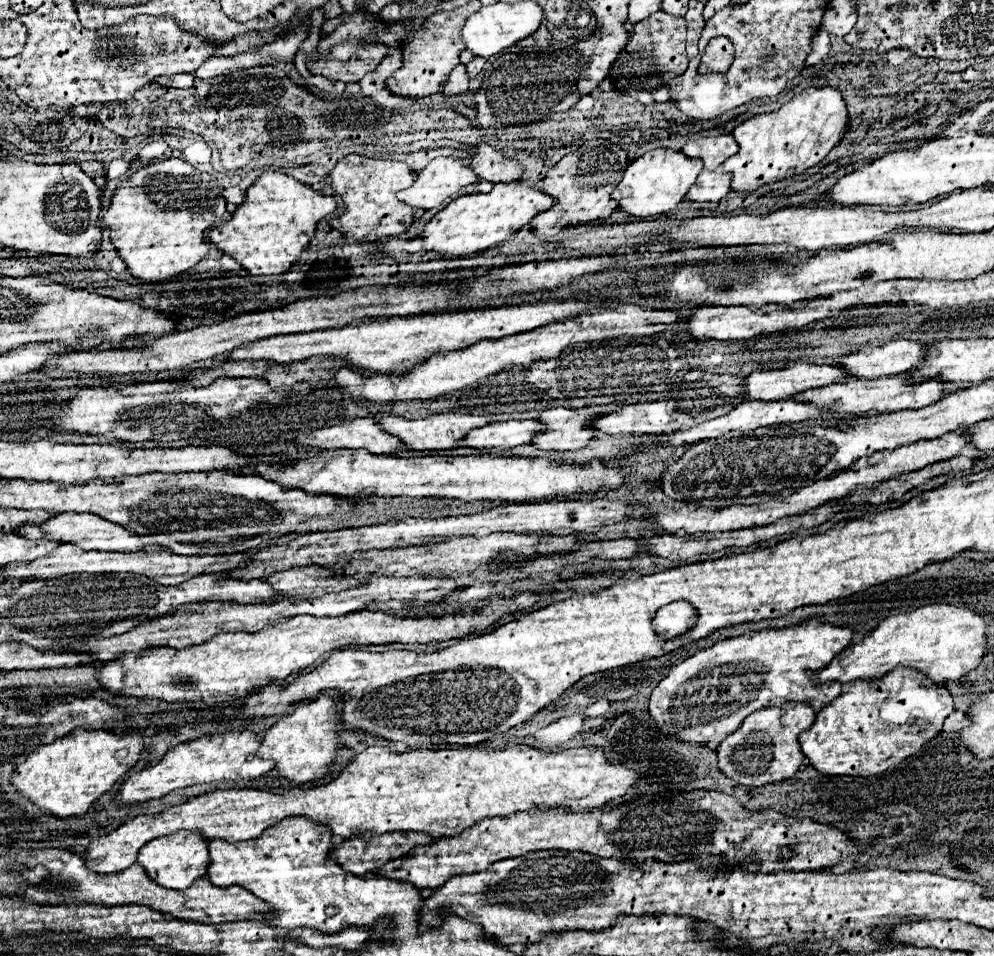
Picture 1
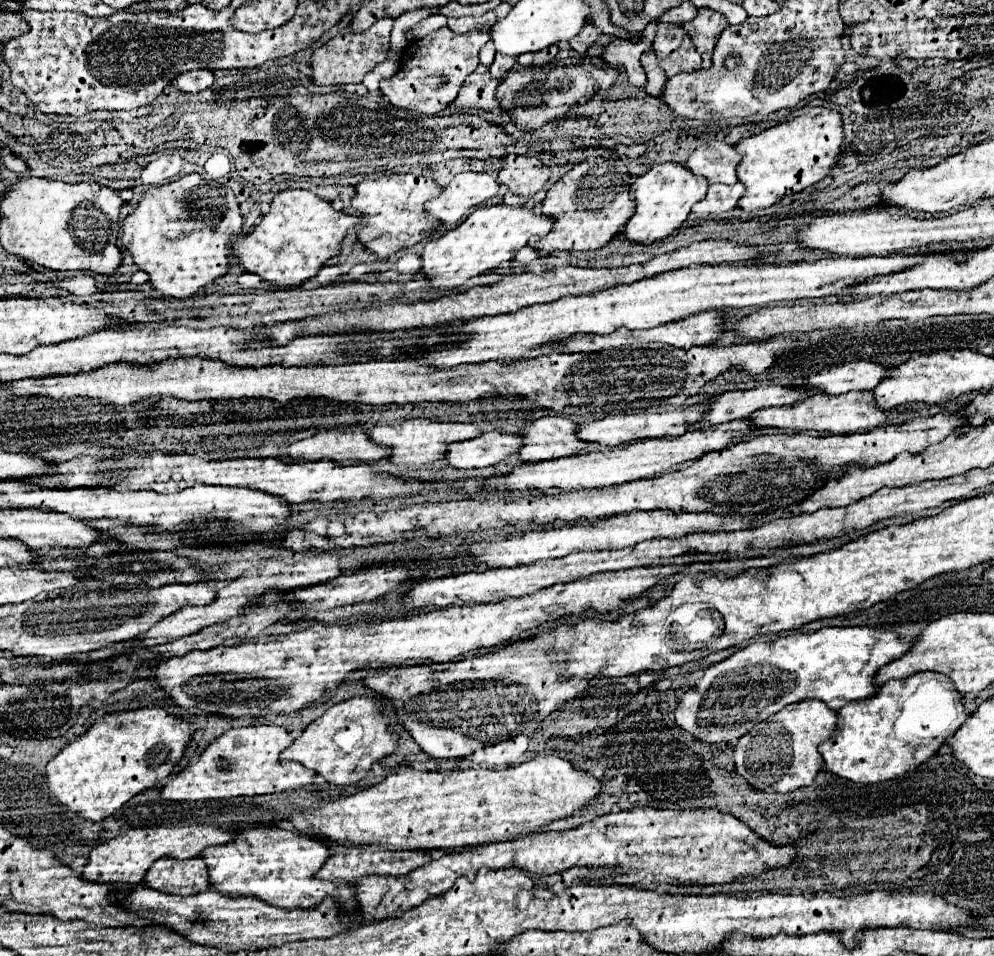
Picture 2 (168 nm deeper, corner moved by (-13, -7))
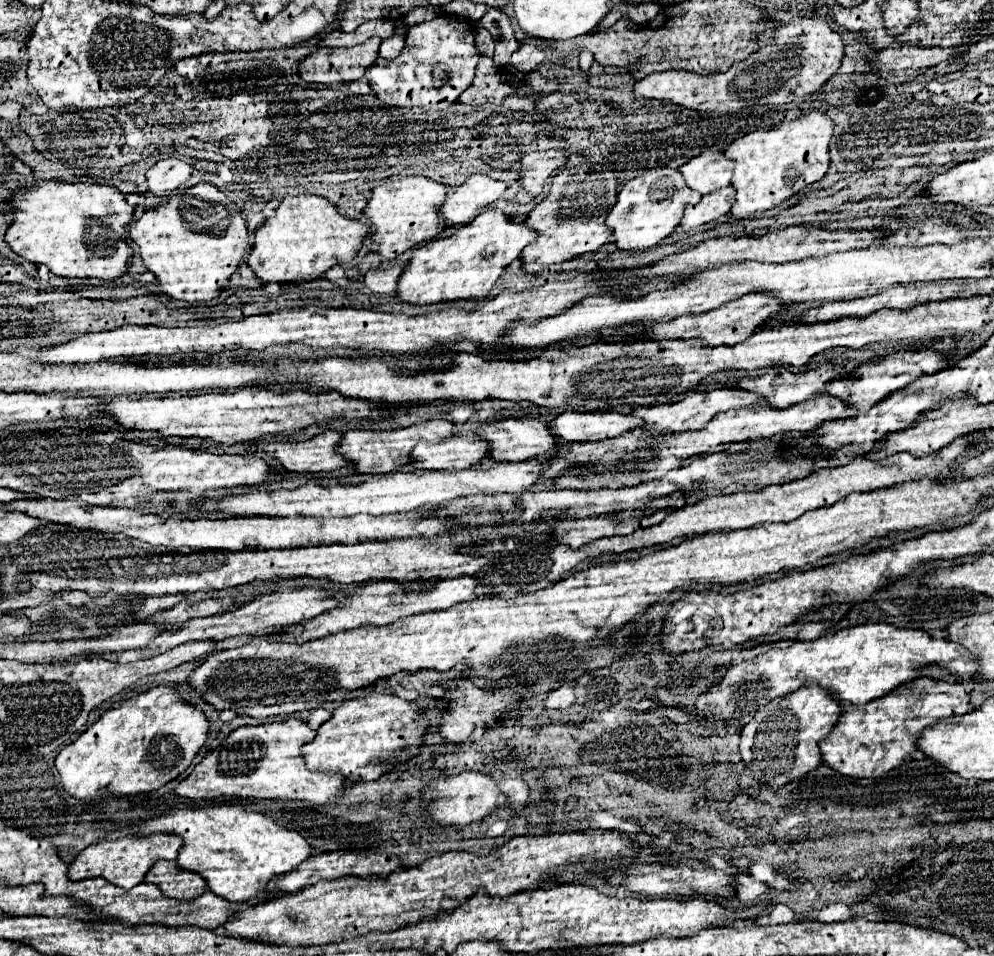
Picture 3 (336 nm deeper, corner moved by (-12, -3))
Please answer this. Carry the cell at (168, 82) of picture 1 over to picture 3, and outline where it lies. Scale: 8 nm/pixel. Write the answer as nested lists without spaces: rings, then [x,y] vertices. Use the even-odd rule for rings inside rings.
[[[204,54],[204,56],[196,56],[196,60],[180,60],[180,64],[174,64],[174,68],[180,76],[194,80],[208,64],[210,64],[210,54]]]

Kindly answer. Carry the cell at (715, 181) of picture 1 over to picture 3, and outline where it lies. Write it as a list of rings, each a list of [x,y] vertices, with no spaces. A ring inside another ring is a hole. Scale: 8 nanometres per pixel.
[[[720,188],[716,192],[704,194],[702,200],[696,206],[688,206],[682,218],[682,230],[684,232],[692,232],[702,224],[710,224],[716,222],[722,214],[728,214],[732,204],[734,204],[734,188]]]

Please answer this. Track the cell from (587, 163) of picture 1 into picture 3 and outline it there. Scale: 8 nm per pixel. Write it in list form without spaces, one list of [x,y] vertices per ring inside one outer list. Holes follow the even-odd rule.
[[[566,168],[562,170],[550,188],[550,194],[532,208],[526,218],[526,226],[536,230],[540,236],[536,242],[522,250],[522,266],[526,274],[540,274],[550,264],[560,264],[572,260],[586,252],[596,252],[612,236],[612,230],[606,226],[606,216],[612,210],[618,194],[618,182],[610,170],[588,170],[584,168]]]

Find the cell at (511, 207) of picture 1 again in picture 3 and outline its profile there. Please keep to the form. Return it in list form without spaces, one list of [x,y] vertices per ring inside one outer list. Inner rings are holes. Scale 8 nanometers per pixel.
[[[484,210],[478,214],[472,224],[458,228],[458,234],[450,238],[436,238],[424,242],[420,248],[412,252],[410,262],[402,270],[402,276],[398,280],[398,290],[396,296],[400,302],[408,304],[438,304],[438,302],[448,302],[448,300],[482,300],[488,296],[492,286],[502,274],[502,268],[506,268],[510,262],[514,262],[524,246],[532,244],[536,240],[538,232],[528,230],[524,222],[516,224],[510,218],[506,218],[500,210]]]

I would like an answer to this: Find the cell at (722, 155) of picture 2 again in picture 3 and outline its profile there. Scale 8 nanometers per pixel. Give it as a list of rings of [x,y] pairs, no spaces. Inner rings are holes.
[[[706,150],[704,154],[692,158],[678,170],[682,172],[684,182],[690,188],[698,190],[700,194],[708,194],[708,192],[730,186],[732,168],[734,168],[734,164],[732,164],[732,160],[728,160],[724,156],[724,152]]]

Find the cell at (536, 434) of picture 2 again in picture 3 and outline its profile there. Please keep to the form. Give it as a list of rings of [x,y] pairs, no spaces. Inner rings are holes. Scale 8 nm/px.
[[[542,420],[490,422],[482,424],[476,434],[488,444],[488,454],[496,462],[524,462],[534,456],[548,456],[556,448],[556,440]]]

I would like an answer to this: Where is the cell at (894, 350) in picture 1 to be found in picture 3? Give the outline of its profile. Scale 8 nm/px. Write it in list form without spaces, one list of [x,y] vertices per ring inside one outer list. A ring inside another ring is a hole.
[[[824,364],[816,370],[808,370],[808,372],[800,372],[800,374],[794,374],[790,370],[786,370],[784,366],[776,366],[776,368],[770,368],[766,374],[762,376],[756,376],[756,378],[750,378],[750,376],[744,376],[740,380],[734,380],[734,376],[730,378],[730,382],[726,384],[726,388],[744,388],[744,390],[750,390],[750,392],[756,392],[760,396],[764,396],[766,404],[770,408],[786,408],[786,406],[792,406],[792,404],[798,404],[798,402],[804,402],[808,400],[812,394],[820,394],[824,392],[824,386],[838,378],[838,376],[844,376],[844,370],[832,366],[832,364]]]

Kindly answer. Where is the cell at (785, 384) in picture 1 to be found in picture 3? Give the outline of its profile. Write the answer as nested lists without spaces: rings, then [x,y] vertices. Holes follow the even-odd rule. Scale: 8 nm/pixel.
[[[720,388],[720,390],[712,390],[712,392],[690,392],[680,402],[636,408],[632,414],[638,416],[640,420],[644,420],[642,428],[648,432],[680,432],[680,430],[700,430],[718,412],[726,412],[732,408],[744,408],[744,406],[758,404],[758,402],[762,402],[762,398],[754,392],[746,392],[746,390],[738,390],[738,388]]]

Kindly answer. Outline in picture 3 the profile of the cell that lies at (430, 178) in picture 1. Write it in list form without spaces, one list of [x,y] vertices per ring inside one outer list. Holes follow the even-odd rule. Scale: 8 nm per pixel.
[[[474,174],[462,186],[454,186],[448,190],[442,214],[452,226],[470,224],[476,218],[476,212],[496,202],[506,188],[506,182],[492,180],[484,174]]]

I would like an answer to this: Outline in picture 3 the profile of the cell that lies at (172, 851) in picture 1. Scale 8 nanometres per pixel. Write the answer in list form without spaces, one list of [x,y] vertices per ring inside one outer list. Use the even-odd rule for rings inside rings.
[[[166,860],[156,862],[148,870],[144,882],[156,884],[166,896],[178,900],[192,900],[208,890],[204,880],[196,872],[186,872],[178,868],[176,862],[166,862]]]

